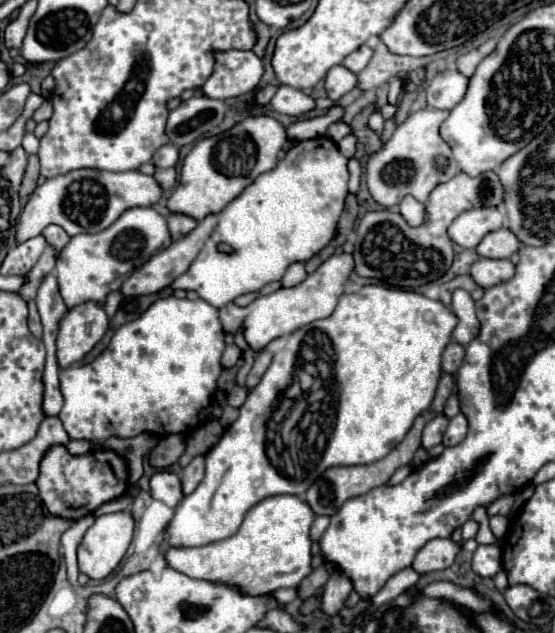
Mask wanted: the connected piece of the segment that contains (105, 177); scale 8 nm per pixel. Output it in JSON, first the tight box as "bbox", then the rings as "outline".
{"bbox":[18,169,162,241],"outline":[[[78,169],[66,175],[44,181],[36,187],[18,219],[18,241],[26,237],[36,237],[46,225],[60,225],[70,237],[80,233],[98,233],[110,227],[126,209],[130,207],[152,207],[160,201],[162,189],[152,175],[138,171],[98,171],[98,169]]]}

